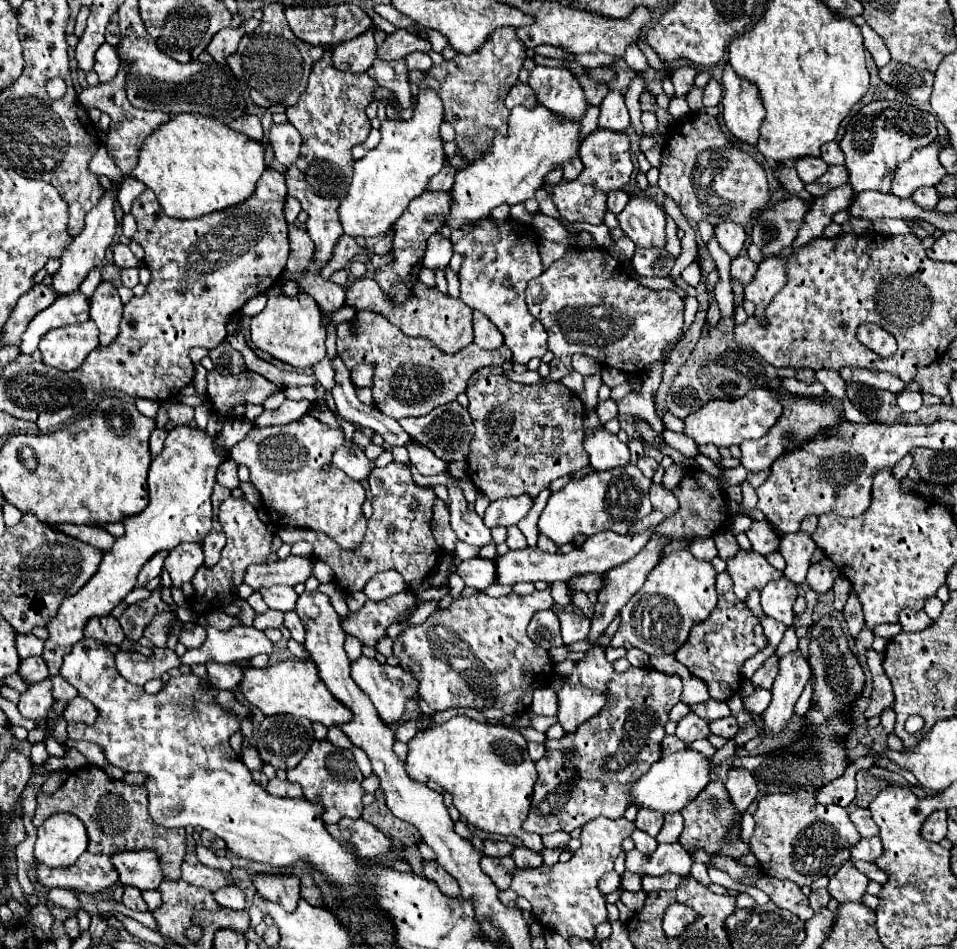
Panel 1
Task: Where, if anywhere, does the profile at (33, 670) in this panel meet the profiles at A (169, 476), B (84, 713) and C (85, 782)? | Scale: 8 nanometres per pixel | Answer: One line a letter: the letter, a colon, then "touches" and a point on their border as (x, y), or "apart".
A: touches (47, 664)
B: apart
C: apart

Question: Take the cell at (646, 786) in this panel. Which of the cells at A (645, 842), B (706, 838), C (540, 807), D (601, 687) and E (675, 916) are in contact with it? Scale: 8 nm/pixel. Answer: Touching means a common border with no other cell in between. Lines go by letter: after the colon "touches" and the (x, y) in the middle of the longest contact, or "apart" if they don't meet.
A: apart
B: touches (695, 797)
C: touches (639, 777)
D: apart
E: apart

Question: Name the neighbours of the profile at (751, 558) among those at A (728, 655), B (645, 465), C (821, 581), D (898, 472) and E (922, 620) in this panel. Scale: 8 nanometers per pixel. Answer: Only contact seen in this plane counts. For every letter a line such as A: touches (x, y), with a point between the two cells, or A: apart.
A: touches (732, 587)
B: apart
C: apart
D: apart
E: apart

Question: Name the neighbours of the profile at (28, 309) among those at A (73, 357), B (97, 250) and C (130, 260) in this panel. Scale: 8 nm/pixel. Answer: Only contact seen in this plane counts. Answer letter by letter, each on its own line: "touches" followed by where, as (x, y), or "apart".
A: apart
B: touches (55, 290)
C: apart

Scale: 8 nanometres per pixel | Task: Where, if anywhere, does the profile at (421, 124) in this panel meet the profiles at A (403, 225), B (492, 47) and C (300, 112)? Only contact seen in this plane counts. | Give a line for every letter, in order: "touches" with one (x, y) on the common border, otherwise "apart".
A: touches (407, 206)
B: touches (439, 96)
C: touches (345, 195)

